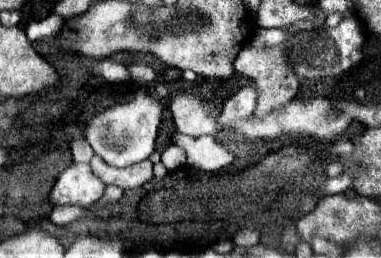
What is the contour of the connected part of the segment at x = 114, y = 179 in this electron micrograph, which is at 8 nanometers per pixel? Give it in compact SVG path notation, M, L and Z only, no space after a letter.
M94 155L90 165L106 185L118 185L122 189L134 189L134 187L144 185L146 181L150 181L150 173L152 173L150 159L146 159L142 163L136 163L128 169L114 169L114 167L106 165L100 157Z

